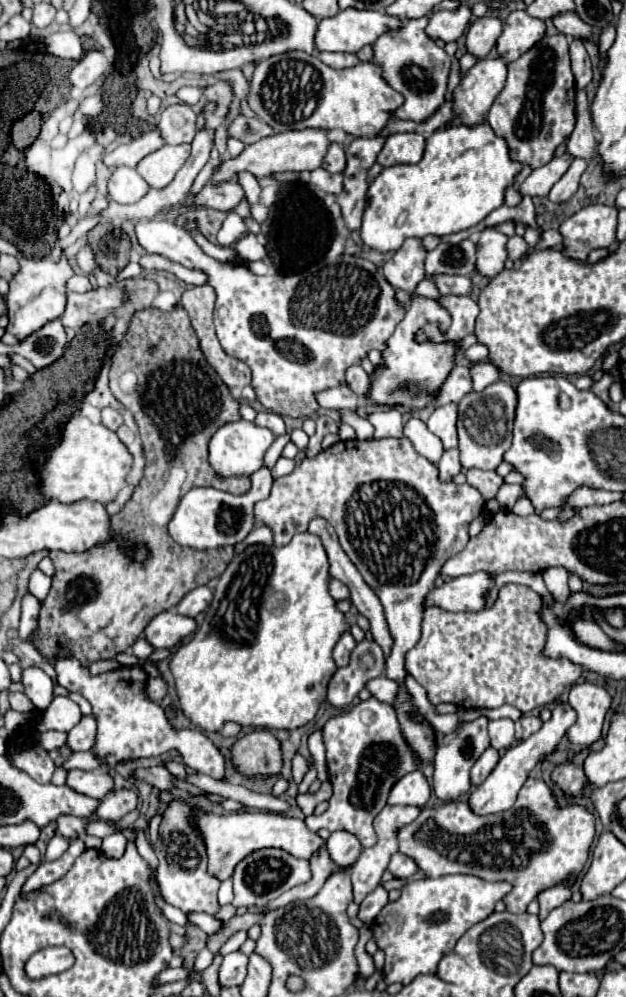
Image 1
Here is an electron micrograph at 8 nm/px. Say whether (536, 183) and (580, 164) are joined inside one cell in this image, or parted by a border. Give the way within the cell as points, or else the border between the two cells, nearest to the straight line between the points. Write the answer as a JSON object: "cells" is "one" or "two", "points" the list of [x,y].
{"cells":"two","points":[[547,197],[550,189],[568,171],[575,158]]}

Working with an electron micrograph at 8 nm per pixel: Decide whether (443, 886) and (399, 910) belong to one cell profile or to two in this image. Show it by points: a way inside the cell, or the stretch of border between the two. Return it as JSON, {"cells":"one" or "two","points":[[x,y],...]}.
{"cells":"one","points":[[424,889]]}

